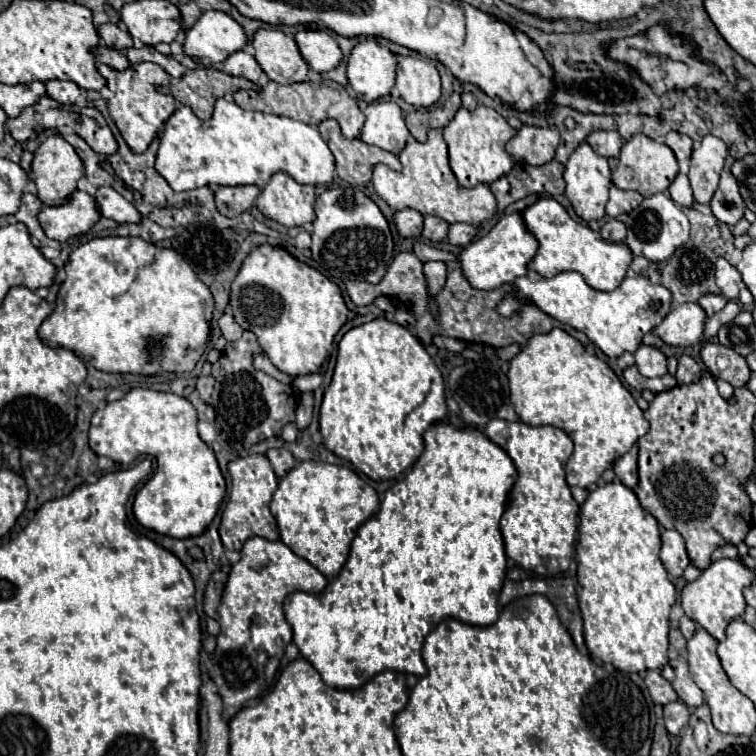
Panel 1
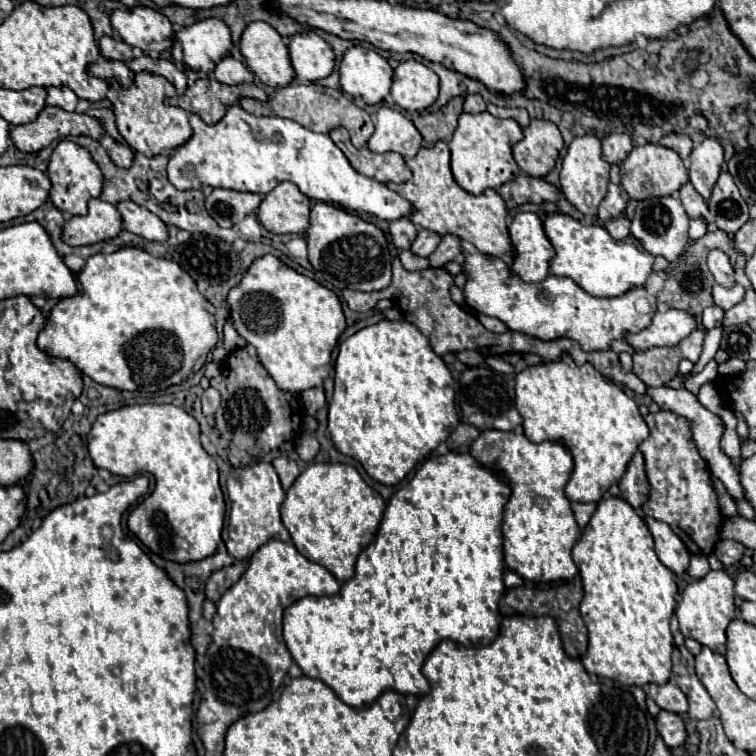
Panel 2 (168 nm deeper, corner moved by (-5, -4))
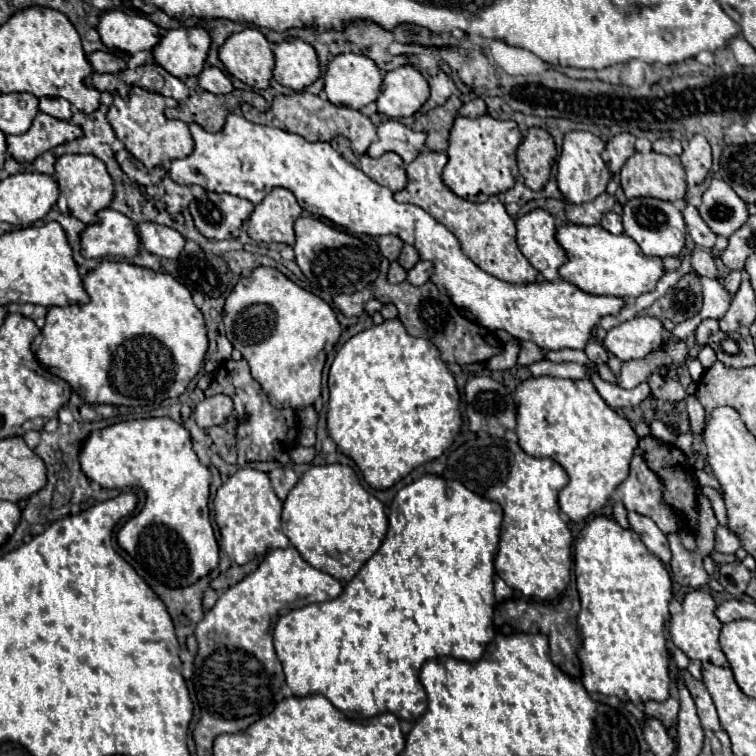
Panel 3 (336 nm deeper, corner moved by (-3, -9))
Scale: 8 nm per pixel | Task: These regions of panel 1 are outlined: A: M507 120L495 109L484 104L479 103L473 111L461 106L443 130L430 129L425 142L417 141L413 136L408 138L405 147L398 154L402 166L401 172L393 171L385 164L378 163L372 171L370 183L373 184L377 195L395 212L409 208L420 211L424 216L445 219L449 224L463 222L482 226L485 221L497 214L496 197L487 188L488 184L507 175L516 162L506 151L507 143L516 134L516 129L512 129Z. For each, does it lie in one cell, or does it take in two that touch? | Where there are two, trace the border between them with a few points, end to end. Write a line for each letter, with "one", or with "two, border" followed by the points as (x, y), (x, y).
A: two, border (442, 130), (447, 161), (455, 178), (466, 187), (473, 187), (479, 182), (486, 186)

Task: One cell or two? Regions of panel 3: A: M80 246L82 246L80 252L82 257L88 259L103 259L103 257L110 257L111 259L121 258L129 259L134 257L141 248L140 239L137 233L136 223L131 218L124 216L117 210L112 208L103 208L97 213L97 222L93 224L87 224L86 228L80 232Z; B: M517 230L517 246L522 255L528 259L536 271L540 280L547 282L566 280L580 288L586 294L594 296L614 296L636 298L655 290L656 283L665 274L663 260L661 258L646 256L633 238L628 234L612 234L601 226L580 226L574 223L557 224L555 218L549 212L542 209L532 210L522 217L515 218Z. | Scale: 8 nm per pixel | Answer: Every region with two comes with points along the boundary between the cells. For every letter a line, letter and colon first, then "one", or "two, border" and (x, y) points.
A: one
B: two, border (558, 224), (555, 228), (554, 236), (565, 253), (565, 260), (557, 270), (561, 278)

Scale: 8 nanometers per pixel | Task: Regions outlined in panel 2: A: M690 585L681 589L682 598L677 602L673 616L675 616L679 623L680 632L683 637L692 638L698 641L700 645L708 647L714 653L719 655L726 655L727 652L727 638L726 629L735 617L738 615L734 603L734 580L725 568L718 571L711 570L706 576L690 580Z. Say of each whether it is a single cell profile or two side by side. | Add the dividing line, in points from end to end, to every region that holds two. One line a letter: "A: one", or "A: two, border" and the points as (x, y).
A: one

